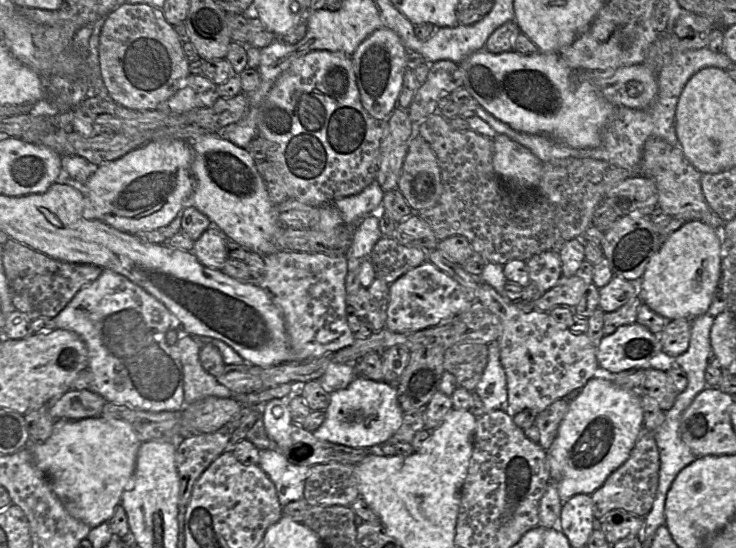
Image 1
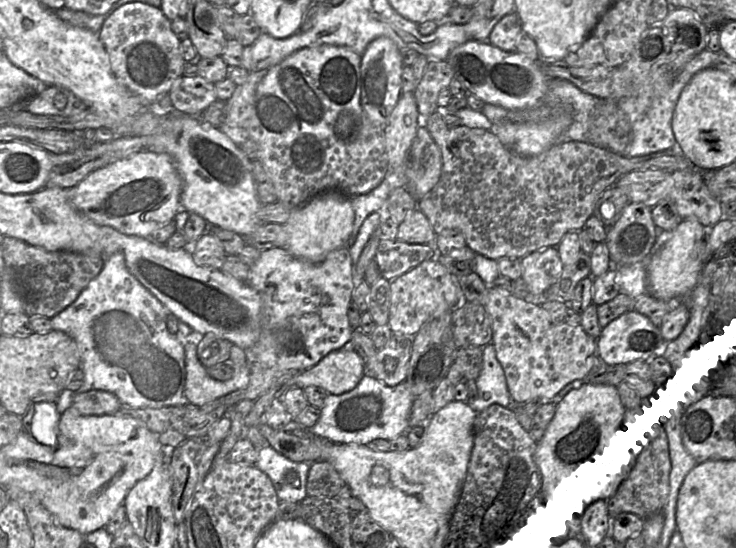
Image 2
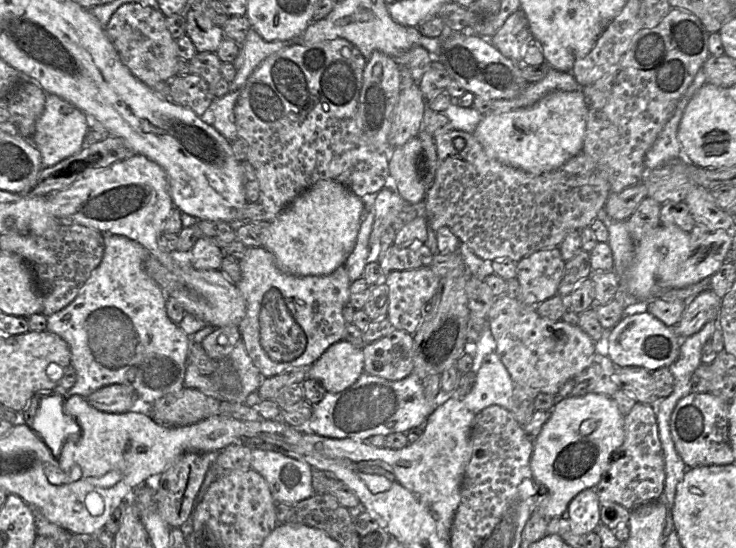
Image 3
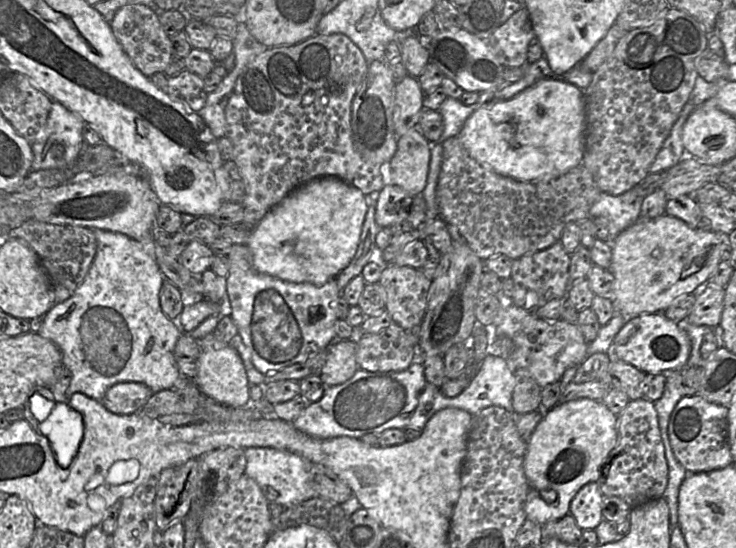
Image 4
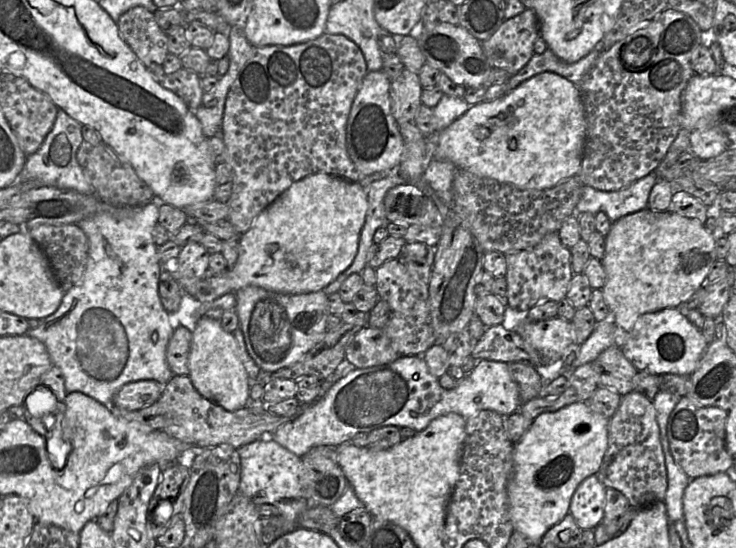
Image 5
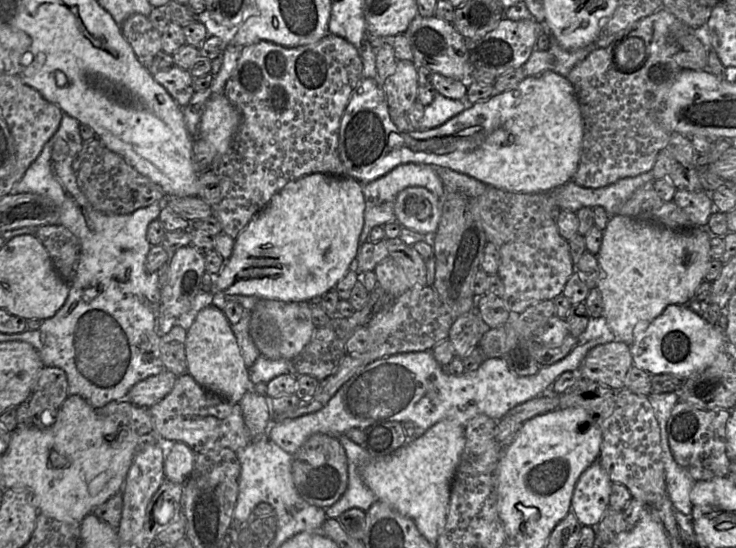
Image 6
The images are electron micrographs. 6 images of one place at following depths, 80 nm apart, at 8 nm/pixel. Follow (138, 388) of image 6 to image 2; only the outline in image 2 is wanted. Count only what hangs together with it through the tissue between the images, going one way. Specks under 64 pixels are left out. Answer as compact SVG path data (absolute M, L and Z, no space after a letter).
M104 390L76 393L72 398L71 406L81 415L114 414L122 408L117 396Z

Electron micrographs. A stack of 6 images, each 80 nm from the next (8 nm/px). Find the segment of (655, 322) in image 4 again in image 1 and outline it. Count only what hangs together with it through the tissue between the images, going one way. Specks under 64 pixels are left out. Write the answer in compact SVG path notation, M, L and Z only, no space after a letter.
M635 322L604 336L596 349L599 366L612 373L629 369L648 369L650 360L662 353L659 338Z

